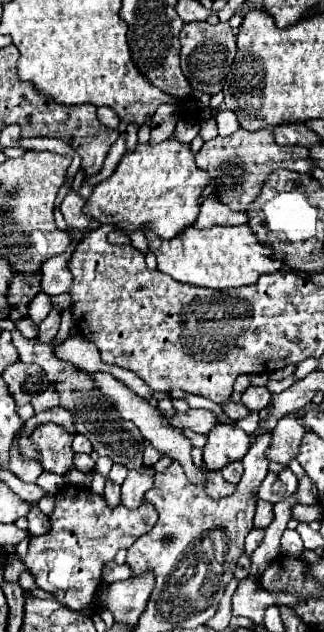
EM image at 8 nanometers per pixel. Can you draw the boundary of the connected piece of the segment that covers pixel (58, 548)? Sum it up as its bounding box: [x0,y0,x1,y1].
[25,486,157,610]

